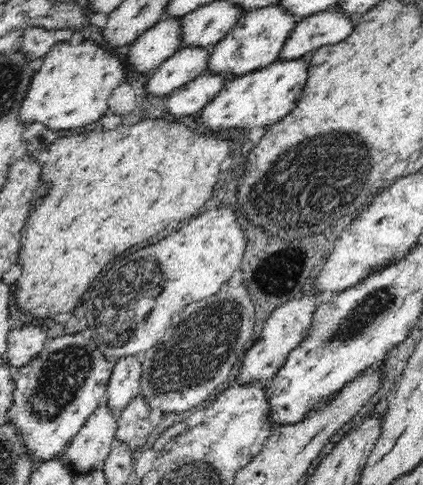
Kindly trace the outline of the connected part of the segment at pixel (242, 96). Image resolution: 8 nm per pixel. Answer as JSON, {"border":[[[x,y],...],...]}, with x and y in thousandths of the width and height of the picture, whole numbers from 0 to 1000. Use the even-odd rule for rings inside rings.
{"border":[[[730,115],[660,120],[624,140],[558,155],[537,167],[530,181],[480,223],[480,231],[468,235],[468,249],[480,256],[480,266],[511,274],[548,264],[582,264],[589,270],[598,260],[634,262],[695,227],[714,202],[728,157]]]}

